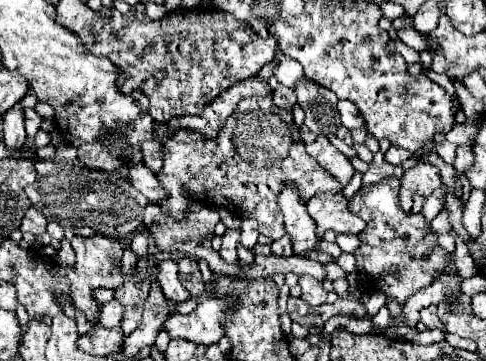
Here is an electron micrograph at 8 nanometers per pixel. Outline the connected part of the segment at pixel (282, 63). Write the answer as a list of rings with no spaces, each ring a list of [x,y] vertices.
[[[277,52],[277,56],[275,56],[275,58],[279,60],[279,70],[277,70],[275,78],[277,78],[283,86],[287,86],[287,88],[295,90],[297,82],[305,78],[305,76],[303,76],[303,66],[301,66],[297,60],[293,60],[293,58],[285,56],[283,52]]]

